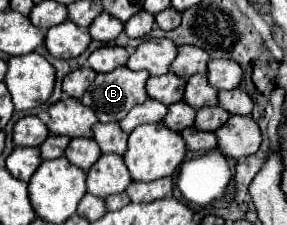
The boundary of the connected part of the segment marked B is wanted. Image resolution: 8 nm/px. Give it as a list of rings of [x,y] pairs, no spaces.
[[[118,67],[110,73],[96,75],[94,83],[82,95],[82,103],[92,107],[98,119],[124,119],[124,115],[138,103],[148,99],[146,95],[146,71],[130,71]]]

